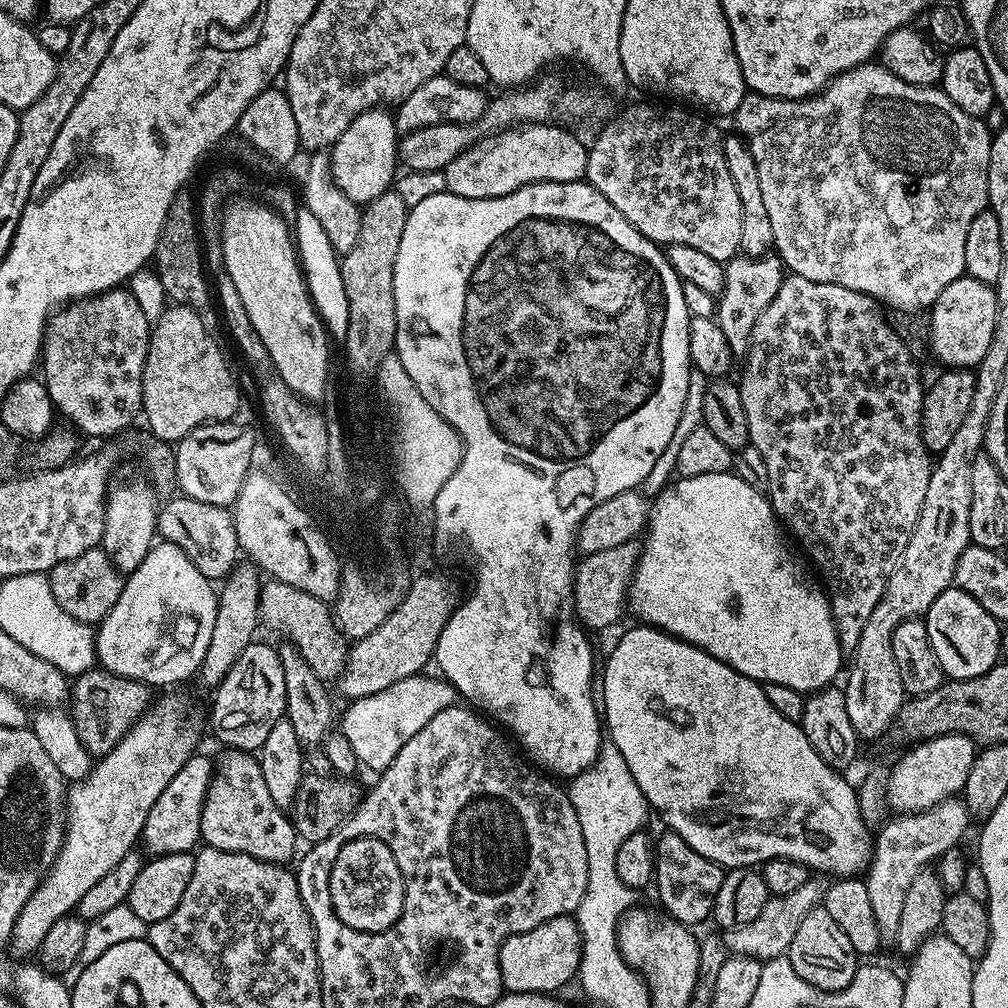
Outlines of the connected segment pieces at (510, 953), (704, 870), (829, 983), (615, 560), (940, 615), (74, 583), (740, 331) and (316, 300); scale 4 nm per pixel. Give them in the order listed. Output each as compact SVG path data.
M559 916L547 920L534 930L511 936L500 947L500 973L508 992L556 994L556 991L575 977L580 964L580 937L575 919Z
M668 830L661 840L655 841L656 874L654 889L660 895L667 914L673 921L685 926L695 926L712 916L712 907L718 894L718 886L722 886L725 869L715 864L710 858L698 854L678 833Z
M822 906L810 910L810 914L802 918L798 931L794 933L794 942L790 942L786 955L799 978L823 992L841 992L846 986L850 986L858 967L854 946L850 946L838 922L834 922L834 918L830 918L830 914L826 914Z
M635 539L622 542L622 546L614 546L610 550L587 553L584 560L579 561L574 581L574 612L589 629L608 628L623 618L624 603L625 606L629 603L630 589L641 555L641 541Z
M955 586L948 588L928 607L924 625L934 658L948 680L969 680L986 674L1001 659L1001 625L970 594Z
M100 546L86 550L66 562L58 562L58 566L47 573L47 578L58 606L62 606L70 618L89 626L99 625L114 602L118 602L125 582L125 577L116 569L111 556Z
M737 254L724 264L724 284L714 304L714 319L725 335L733 357L743 357L747 353L754 322L758 322L758 314L762 314L762 310L774 302L774 296L778 294L785 275L784 261L775 254Z
M299 207L292 232L297 247L297 257L312 304L324 322L328 334L335 341L342 342L348 336L349 302L342 283L339 255L330 244L330 238L327 237L325 230L319 225L318 218L315 218L306 207Z

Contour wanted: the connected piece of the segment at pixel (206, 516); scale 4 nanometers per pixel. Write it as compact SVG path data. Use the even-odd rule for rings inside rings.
M182 494L159 505L156 530L161 541L178 546L193 566L209 580L223 581L237 567L236 535L232 532L232 518L228 508L203 504Z

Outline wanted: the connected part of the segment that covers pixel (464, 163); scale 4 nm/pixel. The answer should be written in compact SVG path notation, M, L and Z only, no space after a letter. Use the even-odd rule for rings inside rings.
M549 124L525 125L497 136L488 136L472 148L458 154L458 158L454 158L454 162L450 162L450 166L444 168L443 187L455 196L485 200L516 192L519 188L525 188L527 184L575 184L583 181L588 170L588 148L570 132L572 131Z

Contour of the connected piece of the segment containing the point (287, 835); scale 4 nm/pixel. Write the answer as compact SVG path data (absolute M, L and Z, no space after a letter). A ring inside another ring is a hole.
M239 750L227 753L224 760L224 773L215 777L214 783L204 802L200 835L203 843L210 848L244 854L255 860L263 860L266 864L287 865L292 855L295 857L298 833L289 817L270 798L270 790L266 790L266 782L262 778L259 759L255 755Z

